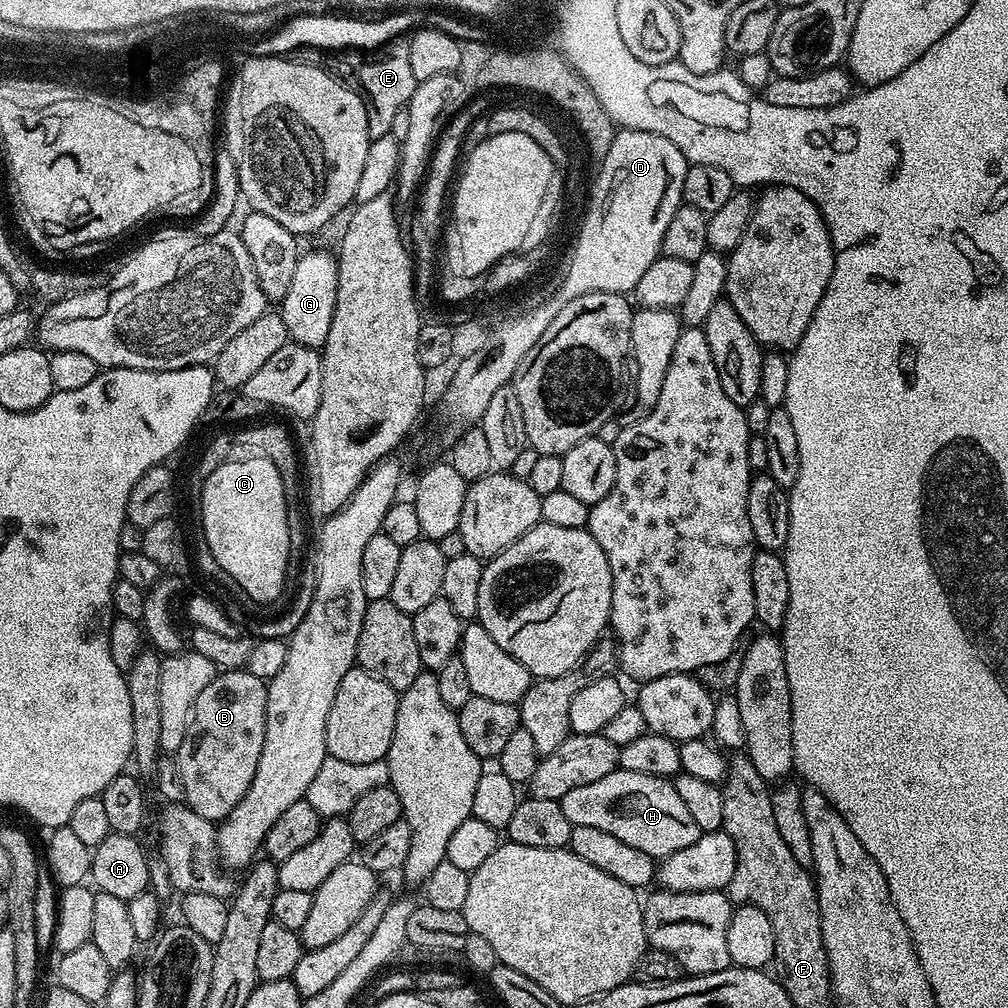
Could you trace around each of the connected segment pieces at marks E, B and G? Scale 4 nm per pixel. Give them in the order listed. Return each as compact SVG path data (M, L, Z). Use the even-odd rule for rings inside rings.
M404 38L389 40L387 44L371 51L371 55L365 55L357 50L337 52L331 57L331 60L330 71L336 79L341 80L344 76L352 78L352 74L362 74L362 80L368 86L366 98L370 103L366 107L366 114L372 115L368 121L369 137L377 140L389 135L393 131L392 123L395 120L397 123L401 119L418 83L414 78L414 70L410 67L408 40ZM366 58L370 58L370 64L364 64Z
M247 670L234 672L221 671L198 694L198 702L194 702L190 731L182 742L180 749L174 753L178 770L182 770L182 790L184 803L194 809L202 818L219 822L225 820L242 802L246 790L250 790L250 782L254 782L254 774L258 770L258 758L262 758L262 742L266 738L266 694L268 685L263 680L254 678Z
M307 252L301 255L298 266L294 266L294 278L286 298L279 301L278 311L282 322L286 322L289 341L293 344L323 349L326 334L330 334L330 322L334 318L334 302L338 294L338 266L336 256L328 252Z

